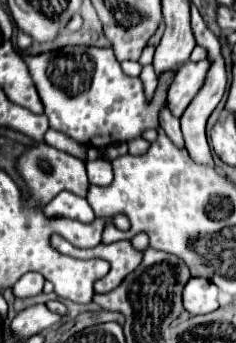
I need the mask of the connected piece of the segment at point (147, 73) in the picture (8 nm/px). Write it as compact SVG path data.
M146 65L146 67L142 69L142 73L140 73L140 79L142 79L142 85L144 85L146 99L152 101L152 95L154 95L154 91L156 91L156 87L158 87L158 77L156 77L156 73L154 73L154 67L152 67L152 65Z

